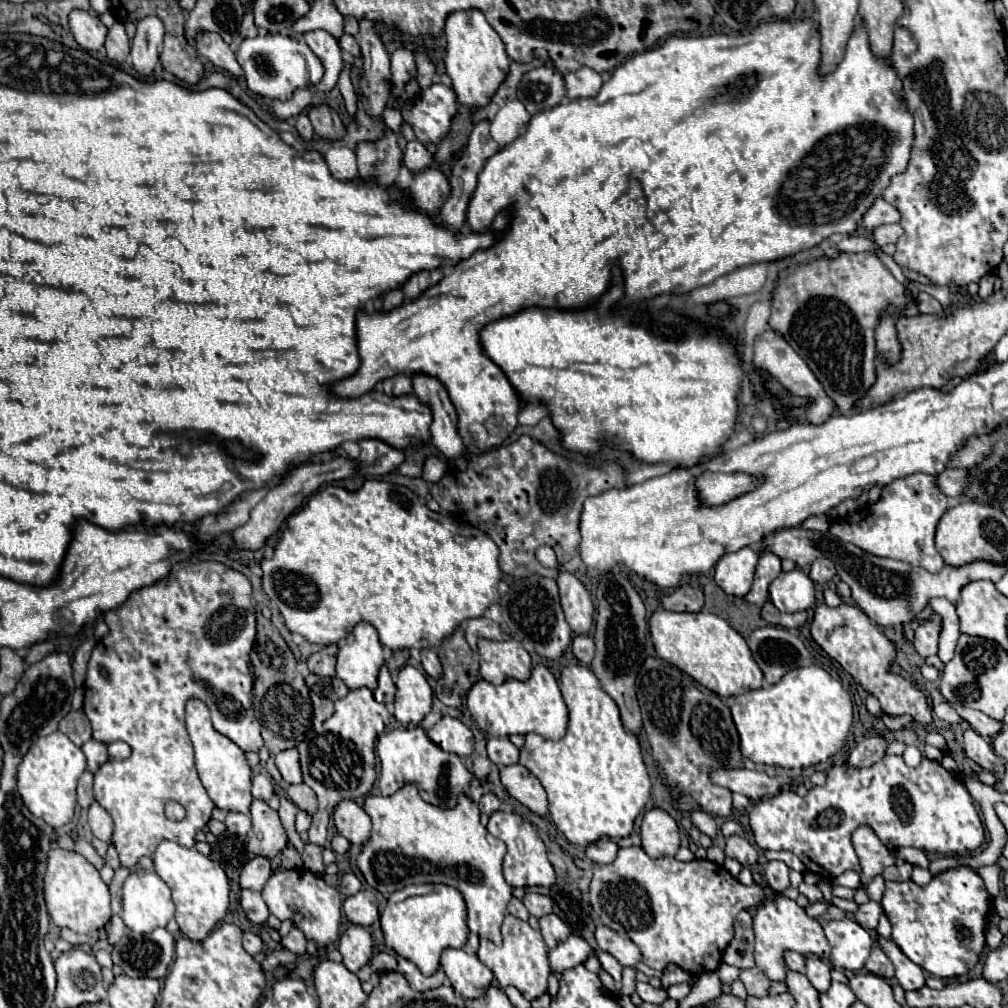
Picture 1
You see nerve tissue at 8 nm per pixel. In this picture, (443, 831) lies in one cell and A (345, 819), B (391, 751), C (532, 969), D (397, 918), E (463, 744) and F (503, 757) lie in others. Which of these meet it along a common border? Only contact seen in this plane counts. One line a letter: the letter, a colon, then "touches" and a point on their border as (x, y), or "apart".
A: touches (371, 824)
B: touches (422, 797)
C: touches (500, 933)
D: touches (446, 885)
E: apart
F: apart

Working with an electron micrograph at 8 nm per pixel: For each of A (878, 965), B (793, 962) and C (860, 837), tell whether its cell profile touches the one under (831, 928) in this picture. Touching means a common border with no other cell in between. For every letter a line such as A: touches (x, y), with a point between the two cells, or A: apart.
A: touches (869, 955)
B: apart
C: apart

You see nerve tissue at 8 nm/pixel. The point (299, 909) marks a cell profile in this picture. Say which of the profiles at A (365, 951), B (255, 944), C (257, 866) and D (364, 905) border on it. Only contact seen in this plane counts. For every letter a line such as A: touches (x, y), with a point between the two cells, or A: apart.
A: touches (339, 937)
B: apart
C: touches (267, 879)
D: touches (342, 910)

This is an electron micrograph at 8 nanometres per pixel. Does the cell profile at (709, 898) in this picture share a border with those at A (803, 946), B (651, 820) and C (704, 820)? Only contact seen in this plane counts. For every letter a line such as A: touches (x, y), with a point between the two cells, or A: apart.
A: touches (759, 903)
B: touches (653, 857)
C: apart

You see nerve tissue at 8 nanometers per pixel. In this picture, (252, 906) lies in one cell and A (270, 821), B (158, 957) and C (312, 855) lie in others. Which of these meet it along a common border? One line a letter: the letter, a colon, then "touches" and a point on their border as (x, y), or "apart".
A: apart
B: apart
C: apart

